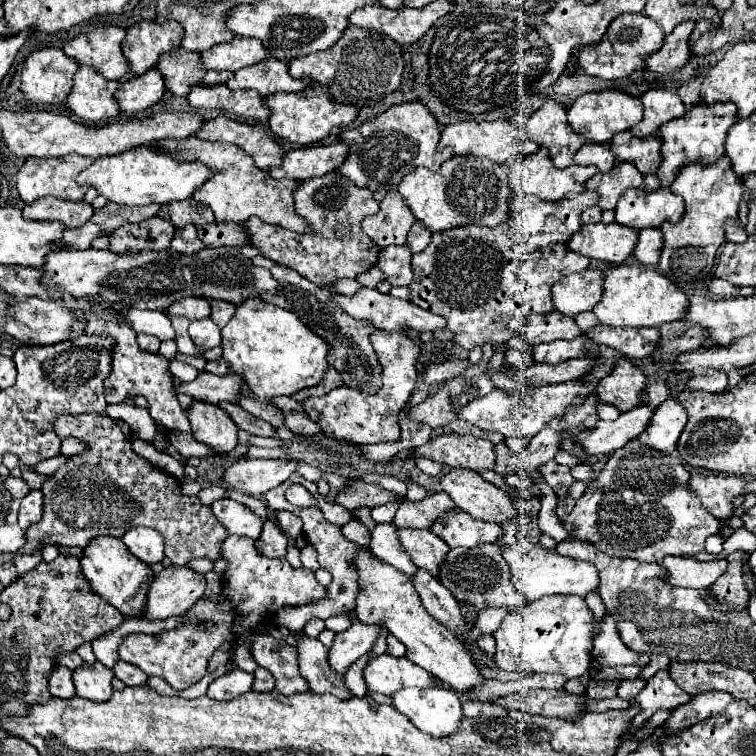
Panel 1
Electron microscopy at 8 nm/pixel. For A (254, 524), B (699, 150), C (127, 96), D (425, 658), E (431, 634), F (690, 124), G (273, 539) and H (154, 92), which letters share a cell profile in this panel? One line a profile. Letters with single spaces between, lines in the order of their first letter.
A
B F
C H
D E
G

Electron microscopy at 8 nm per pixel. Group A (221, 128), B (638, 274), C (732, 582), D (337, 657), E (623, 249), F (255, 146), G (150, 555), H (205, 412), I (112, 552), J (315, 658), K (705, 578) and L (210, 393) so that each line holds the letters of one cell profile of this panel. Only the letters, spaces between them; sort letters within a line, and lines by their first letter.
A F
B
C
D
E
G
H
I
J
K
L

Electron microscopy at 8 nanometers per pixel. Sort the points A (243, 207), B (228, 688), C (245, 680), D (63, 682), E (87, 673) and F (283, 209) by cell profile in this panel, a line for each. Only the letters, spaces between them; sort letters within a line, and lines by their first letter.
A F
B C
D
E

